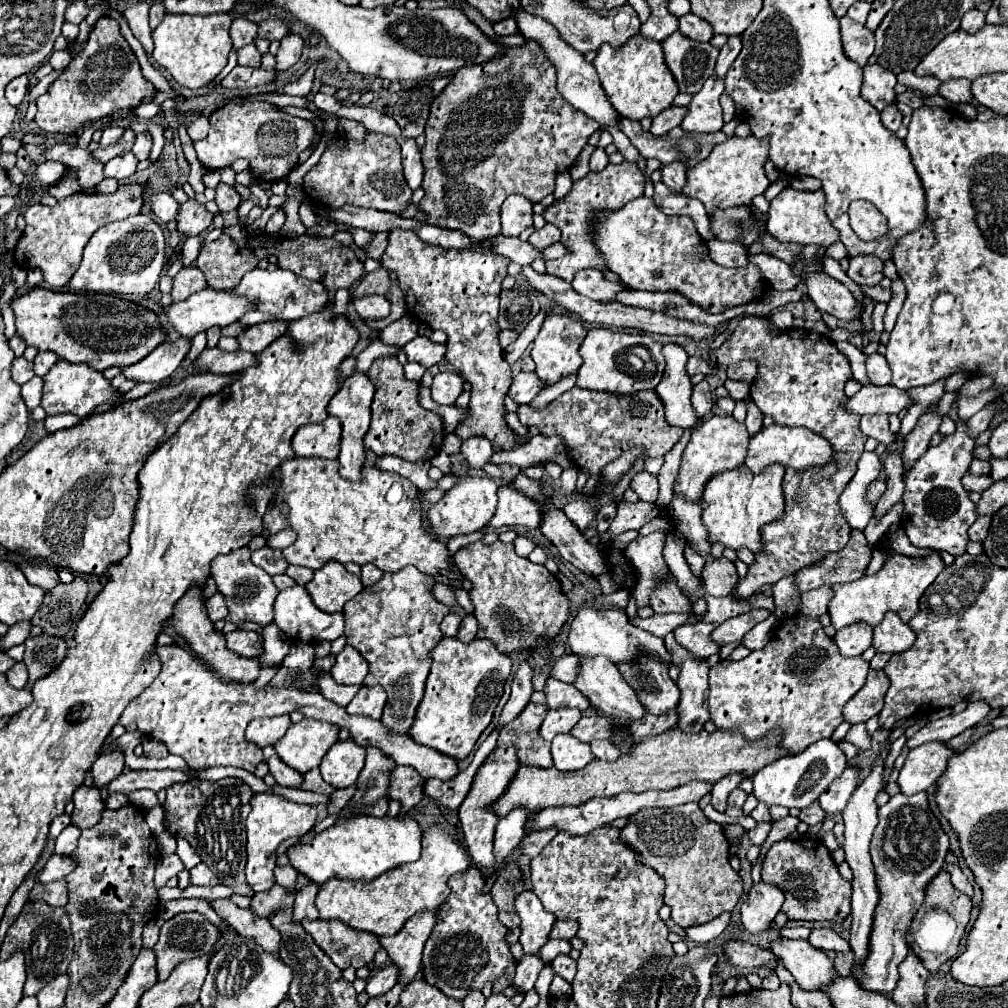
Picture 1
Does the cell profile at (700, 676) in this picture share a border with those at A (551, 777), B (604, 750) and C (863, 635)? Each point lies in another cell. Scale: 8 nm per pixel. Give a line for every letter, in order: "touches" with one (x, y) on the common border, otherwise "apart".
A: touches (687, 732)
B: apart
C: apart

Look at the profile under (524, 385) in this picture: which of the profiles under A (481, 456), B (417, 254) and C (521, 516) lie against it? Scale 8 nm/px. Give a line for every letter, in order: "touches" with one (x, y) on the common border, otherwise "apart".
A: apart
B: touches (509, 386)
C: apart

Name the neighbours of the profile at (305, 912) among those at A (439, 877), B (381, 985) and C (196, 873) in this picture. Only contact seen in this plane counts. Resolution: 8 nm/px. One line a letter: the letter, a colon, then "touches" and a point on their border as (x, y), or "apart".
A: touches (315, 904)
B: apart
C: apart

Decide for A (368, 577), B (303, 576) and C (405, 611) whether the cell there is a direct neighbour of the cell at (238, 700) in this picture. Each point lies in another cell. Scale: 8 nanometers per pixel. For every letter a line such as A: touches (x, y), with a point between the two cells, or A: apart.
A: apart
B: apart
C: touches (392, 732)

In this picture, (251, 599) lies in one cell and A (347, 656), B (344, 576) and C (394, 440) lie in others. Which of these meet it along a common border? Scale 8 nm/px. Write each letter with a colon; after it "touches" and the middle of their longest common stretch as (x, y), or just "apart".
A: apart
B: apart
C: apart

